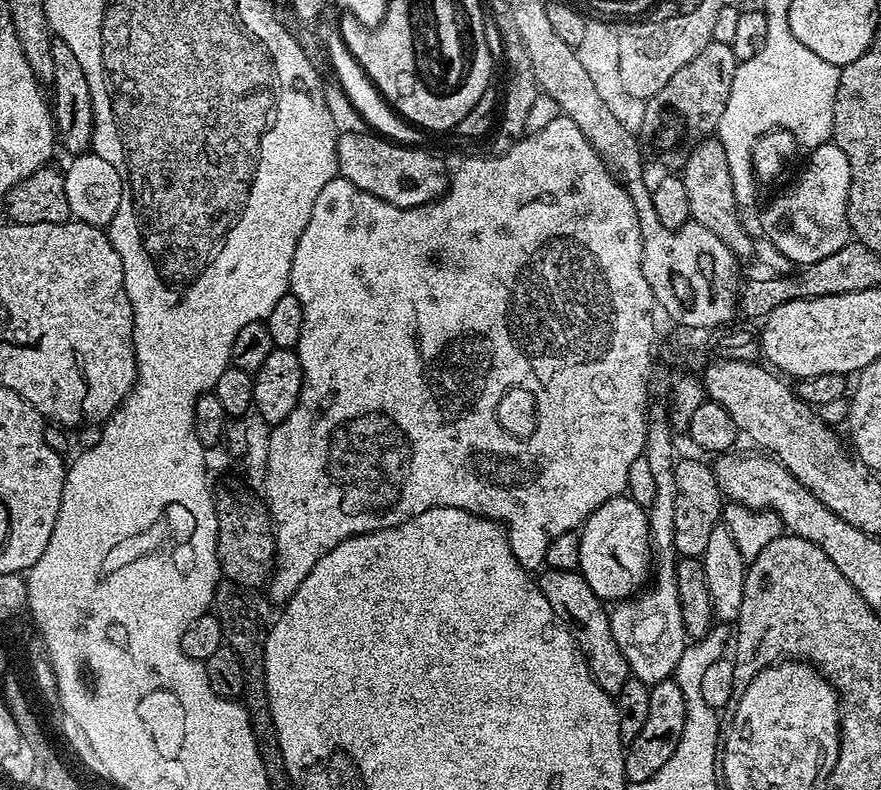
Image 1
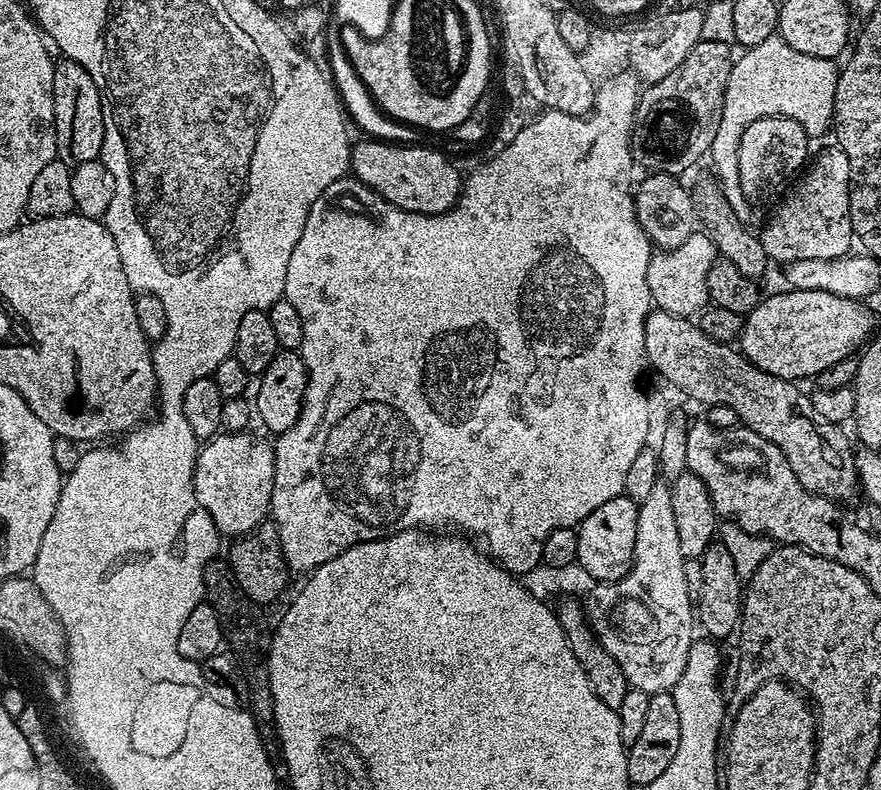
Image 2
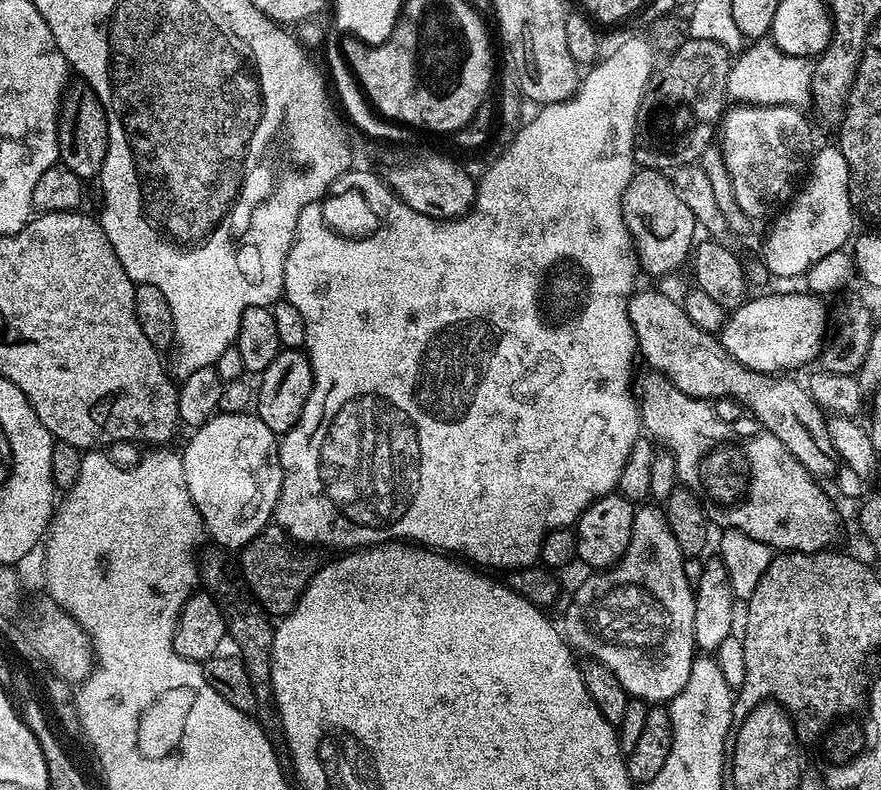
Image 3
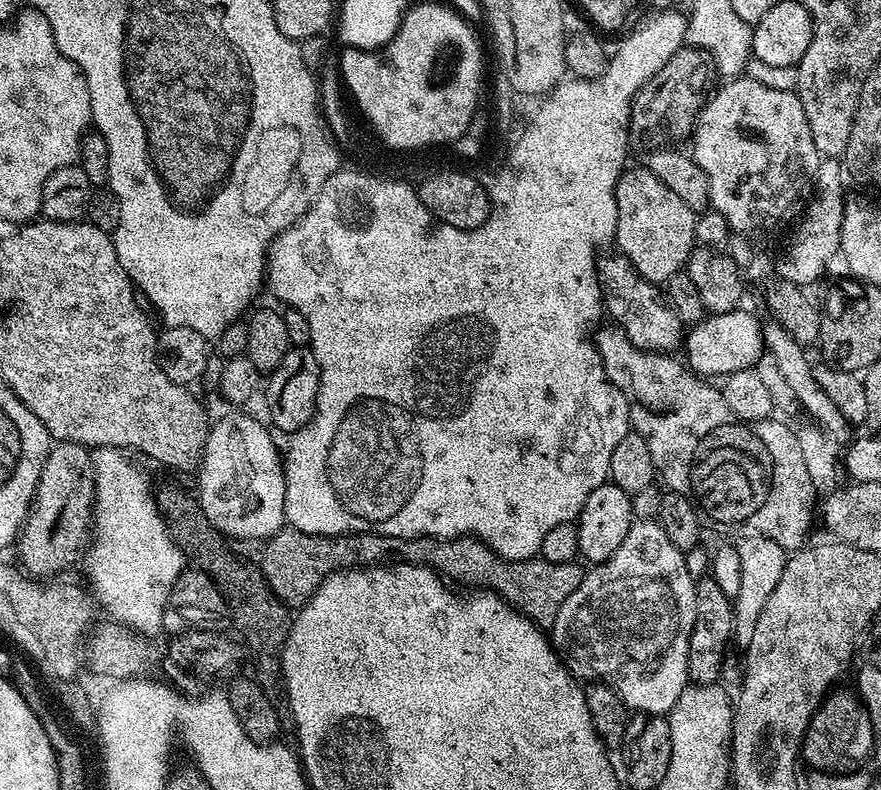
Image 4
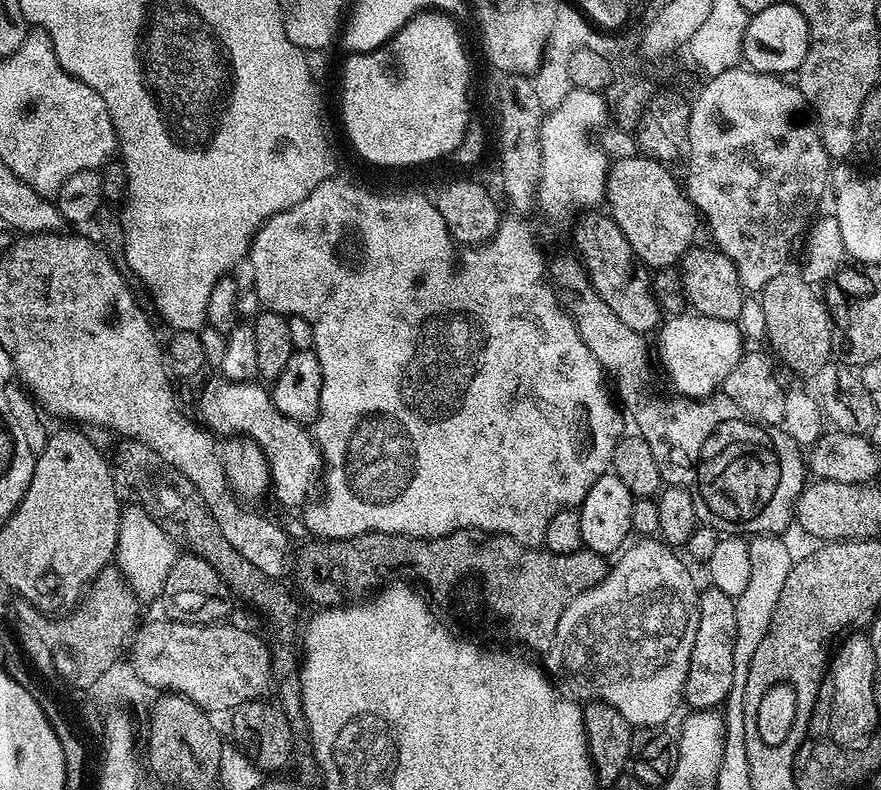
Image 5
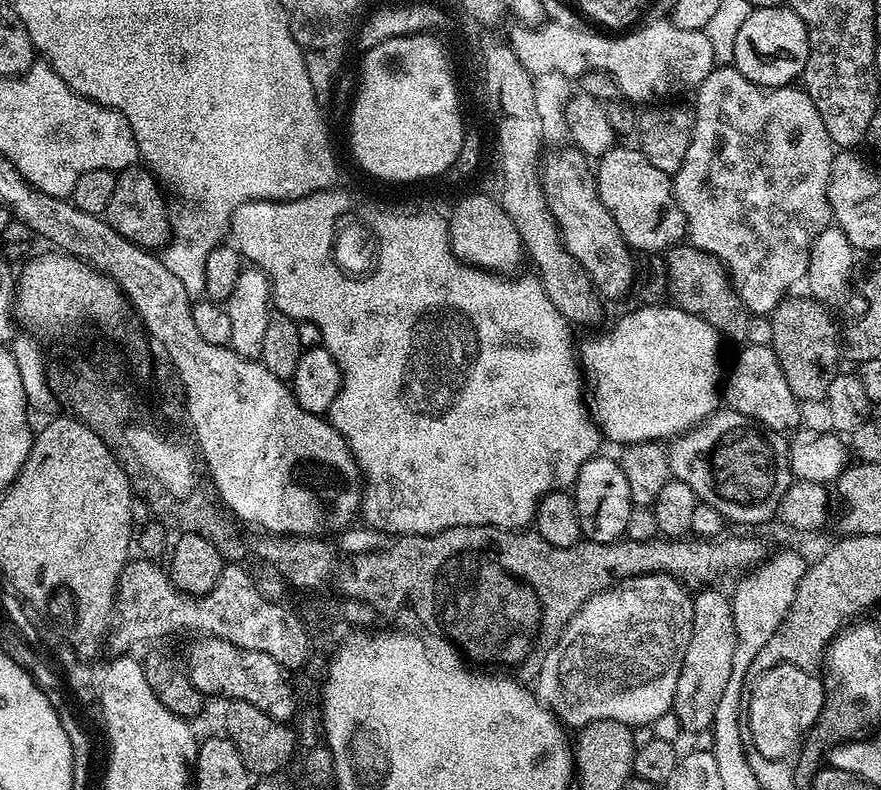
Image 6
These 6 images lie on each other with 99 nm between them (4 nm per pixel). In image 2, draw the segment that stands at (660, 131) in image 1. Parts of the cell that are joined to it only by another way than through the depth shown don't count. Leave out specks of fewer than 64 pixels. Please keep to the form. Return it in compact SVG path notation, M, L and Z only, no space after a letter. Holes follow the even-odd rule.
M700 39L666 78L647 85L639 93L632 134L632 159L639 167L641 164L652 172L679 177L680 172L694 167L700 156L707 157L711 153L714 134L718 134L722 122L726 86L734 63L732 50L732 44ZM652 156L656 156L653 164Z

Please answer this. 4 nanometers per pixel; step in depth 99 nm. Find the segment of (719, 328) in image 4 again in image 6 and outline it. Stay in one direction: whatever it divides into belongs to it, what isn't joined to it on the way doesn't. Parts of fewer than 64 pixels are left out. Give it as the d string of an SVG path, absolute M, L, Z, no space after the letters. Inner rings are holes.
M636 306L613 326L612 332L579 345L578 363L590 393L596 427L603 439L613 440L616 446L647 440L664 442L707 420L717 411L718 393L722 388L720 343L722 337L710 322L686 310L675 306Z

